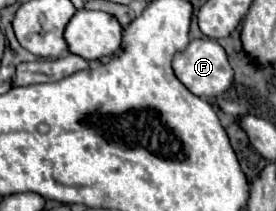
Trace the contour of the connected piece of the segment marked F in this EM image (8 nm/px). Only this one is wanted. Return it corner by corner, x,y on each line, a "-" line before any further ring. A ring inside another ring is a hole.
194,39
194,41
190,41
186,51
182,51
174,57
172,69
174,69
174,75
182,81
182,85
198,97
218,97
232,85
232,79
234,79
234,69
228,63
226,51
214,39

